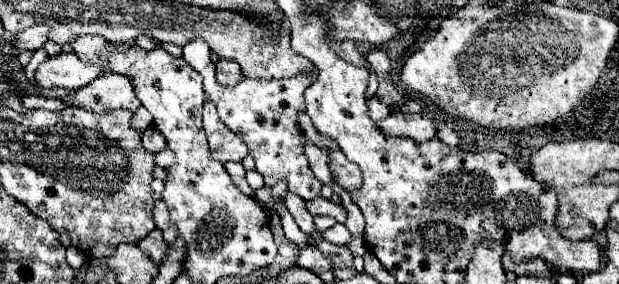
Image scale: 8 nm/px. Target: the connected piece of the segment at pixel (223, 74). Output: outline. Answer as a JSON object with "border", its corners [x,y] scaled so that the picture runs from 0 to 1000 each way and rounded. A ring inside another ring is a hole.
{"border":[[[354,211],[351,218],[351,289],[357,303],[376,303],[389,275],[389,239],[376,211]]]}

